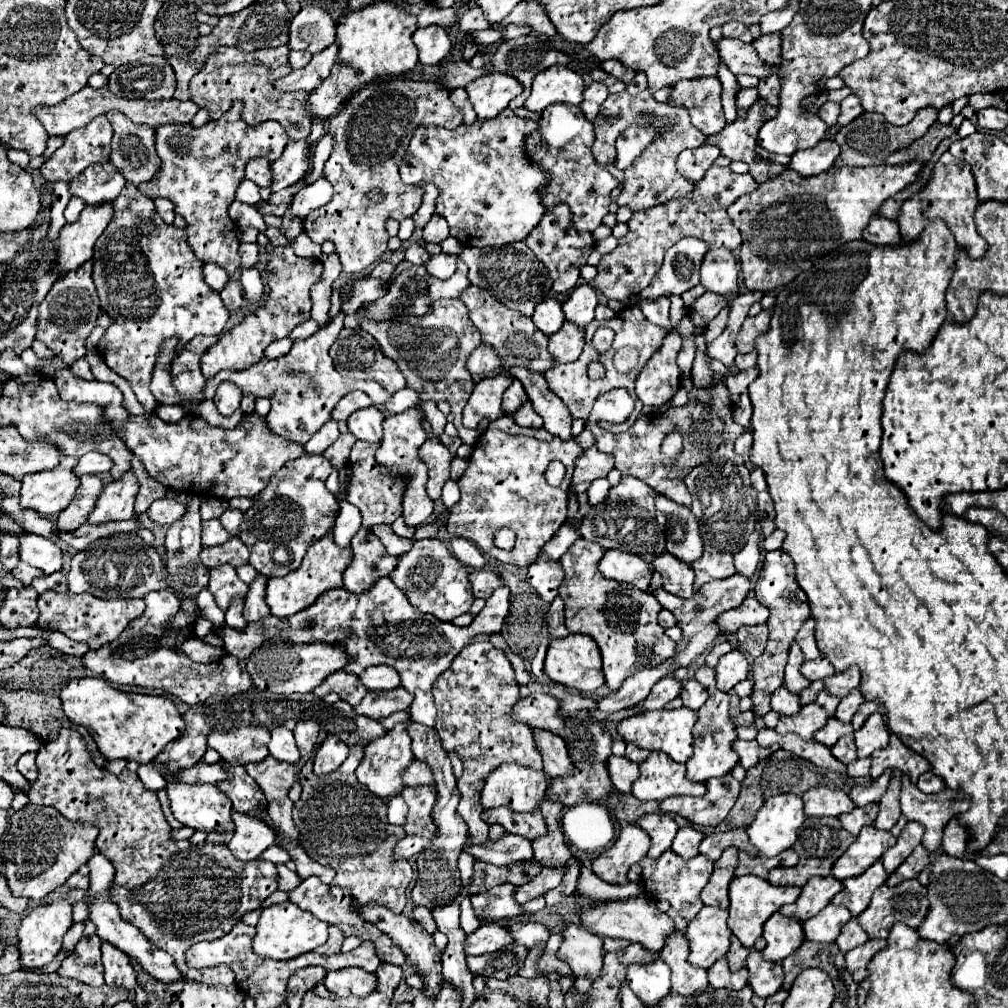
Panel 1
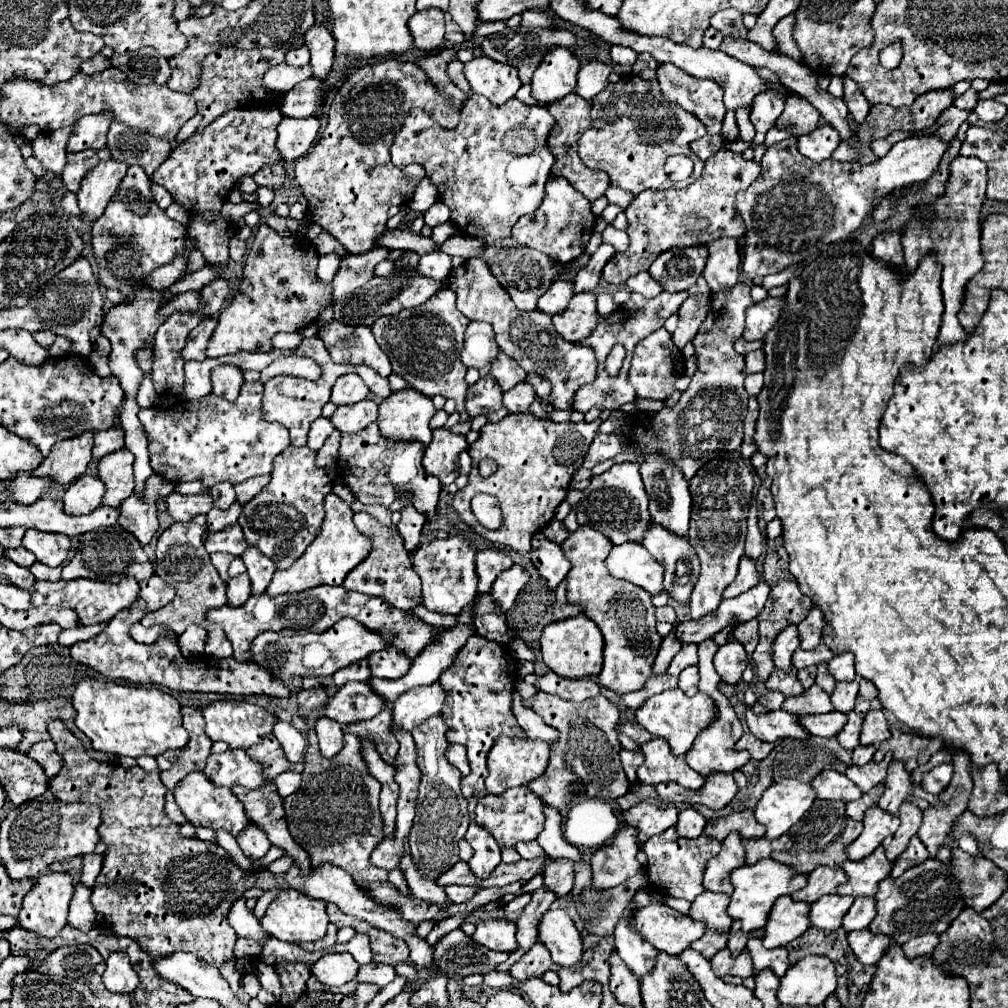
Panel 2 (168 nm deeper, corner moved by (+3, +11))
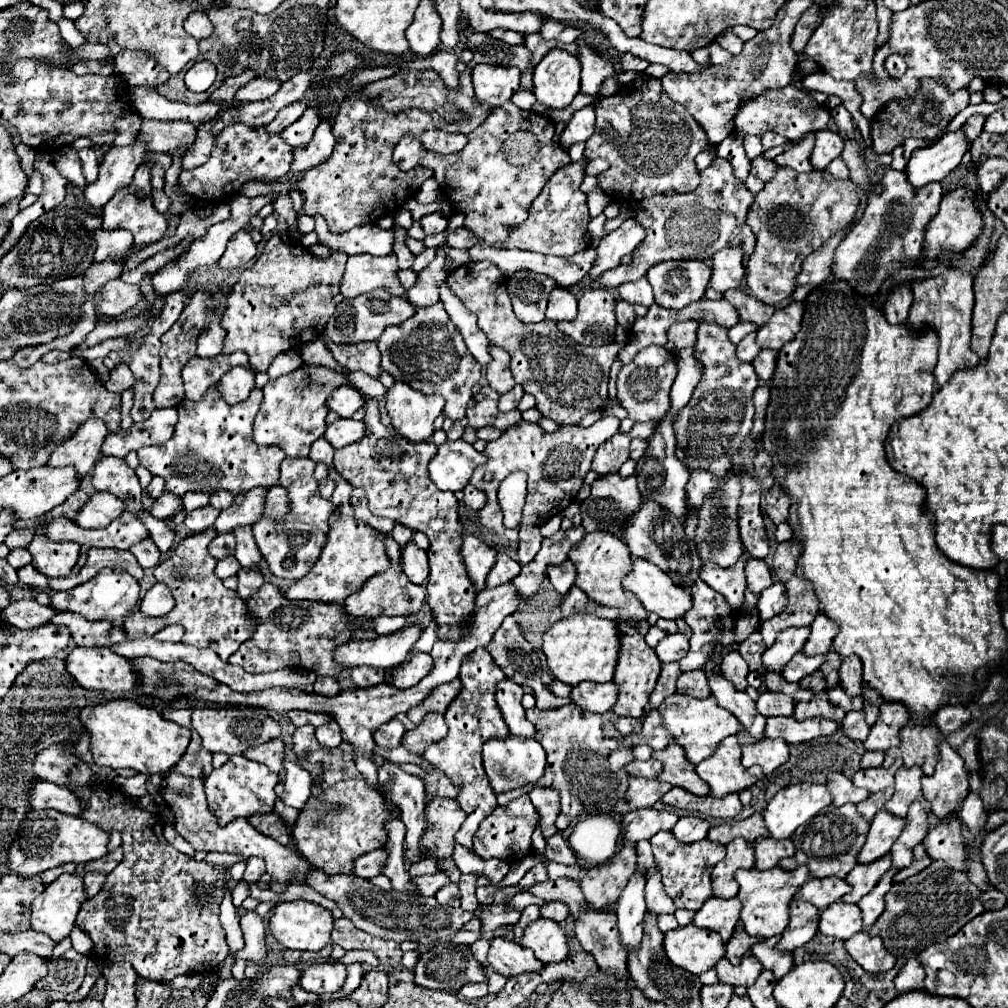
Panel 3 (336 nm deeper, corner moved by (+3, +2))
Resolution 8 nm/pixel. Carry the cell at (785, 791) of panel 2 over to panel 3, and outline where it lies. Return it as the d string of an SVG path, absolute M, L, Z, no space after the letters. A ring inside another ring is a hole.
M787 785L765 807L765 827L769 829L773 839L789 839L799 825L807 823L829 803L831 795L825 785Z

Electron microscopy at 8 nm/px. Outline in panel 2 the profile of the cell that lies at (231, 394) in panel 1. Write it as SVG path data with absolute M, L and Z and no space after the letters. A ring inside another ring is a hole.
M223 364L213 368L211 382L213 382L213 394L231 402L239 396L239 390L243 386L243 372L237 366Z

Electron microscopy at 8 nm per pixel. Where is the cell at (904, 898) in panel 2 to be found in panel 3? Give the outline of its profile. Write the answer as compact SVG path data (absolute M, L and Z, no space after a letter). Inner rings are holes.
M933 861L925 871L891 885L885 895L885 911L869 929L869 935L881 937L887 951L897 959L917 957L925 947L949 939L965 923L985 911L979 903L979 893L977 885L973 891L973 883L963 871L953 871L945 863Z

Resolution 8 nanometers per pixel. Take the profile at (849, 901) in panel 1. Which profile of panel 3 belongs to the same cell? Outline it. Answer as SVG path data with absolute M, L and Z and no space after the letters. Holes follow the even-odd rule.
M883 855L881 859L869 863L869 865L855 865L853 871L845 877L845 881L851 885L851 891L841 897L843 903L859 903L861 897L871 893L879 879L891 869L891 855Z

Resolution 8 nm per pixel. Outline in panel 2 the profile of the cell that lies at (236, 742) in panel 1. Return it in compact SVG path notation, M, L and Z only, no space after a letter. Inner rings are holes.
M215 700L207 706L203 706L203 718L205 718L205 732L207 736L215 740L223 740L229 744L231 750L235 748L251 748L253 744L261 742L263 736L273 732L273 726L277 722L277 716L257 704L245 702L245 700Z

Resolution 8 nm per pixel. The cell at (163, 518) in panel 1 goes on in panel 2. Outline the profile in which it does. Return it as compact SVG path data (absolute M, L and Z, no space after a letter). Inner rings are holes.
M169 494L165 498L167 502L167 510L169 514L179 520L179 522L187 522L193 520L199 514L207 514L209 508L213 508L213 498L209 494L195 494L195 496L183 496L183 494Z

